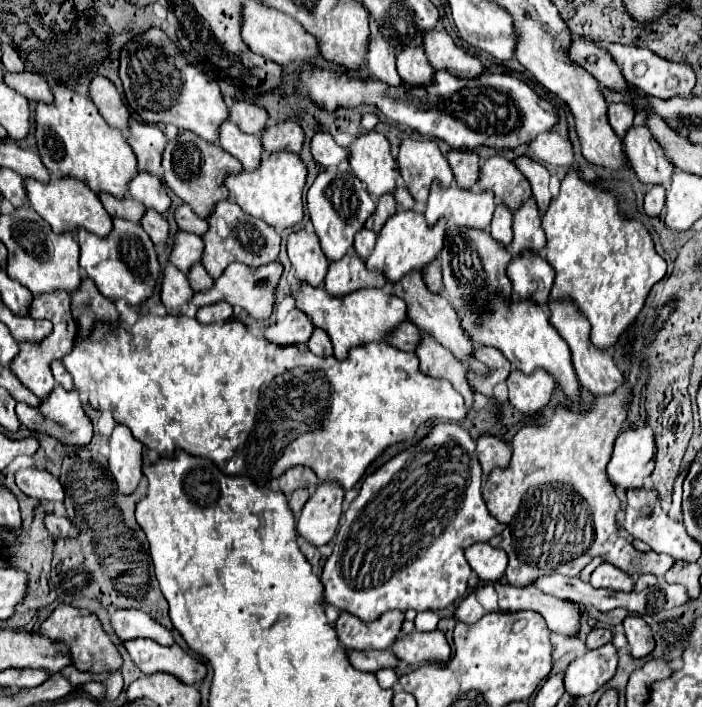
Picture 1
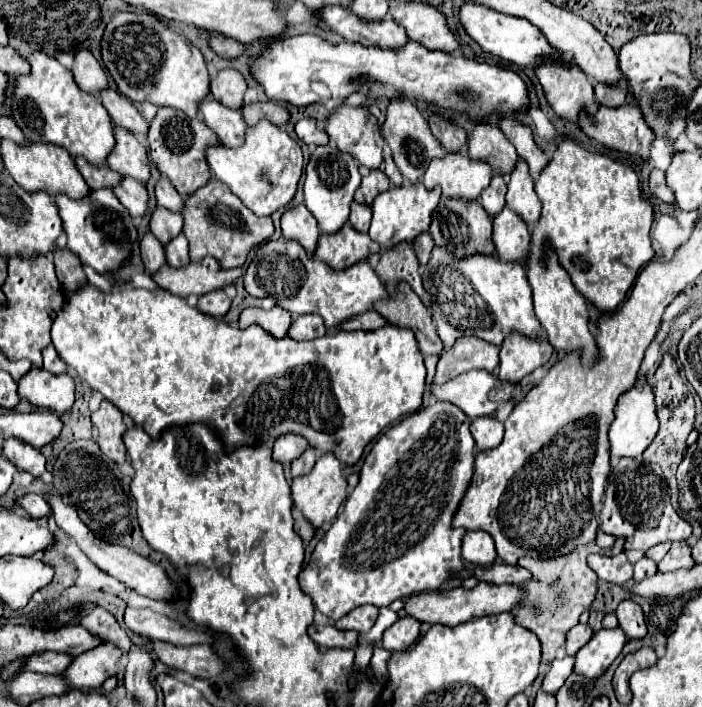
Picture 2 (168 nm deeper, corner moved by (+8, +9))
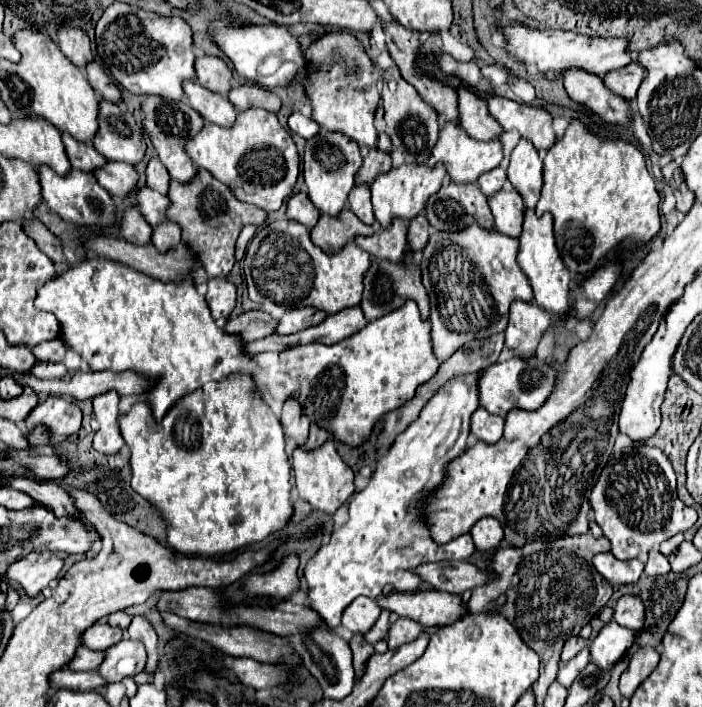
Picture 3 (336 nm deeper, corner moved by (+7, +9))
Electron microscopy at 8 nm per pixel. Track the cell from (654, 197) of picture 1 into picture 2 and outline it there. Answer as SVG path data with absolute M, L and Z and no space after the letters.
M652 170L650 172L650 180L648 180L648 186L650 186L650 194L662 202L674 202L672 198L672 192L668 190L666 186L666 180L664 180L664 172L662 170Z

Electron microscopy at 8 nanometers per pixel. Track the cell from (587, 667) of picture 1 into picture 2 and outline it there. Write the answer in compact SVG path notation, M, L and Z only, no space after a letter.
M602 628L592 636L592 640L586 646L582 646L576 652L574 672L584 678L596 680L616 660L624 644L626 644L626 634L620 628L614 628L614 630Z

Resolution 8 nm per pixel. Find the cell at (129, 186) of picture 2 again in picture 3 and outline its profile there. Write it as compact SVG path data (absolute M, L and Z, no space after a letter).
M107 160L105 166L99 170L93 170L97 182L113 196L125 196L127 192L135 190L137 186L137 172L127 162L111 162Z

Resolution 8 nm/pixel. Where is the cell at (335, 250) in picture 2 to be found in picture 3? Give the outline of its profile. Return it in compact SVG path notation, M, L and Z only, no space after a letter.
M343 208L337 216L321 214L311 230L311 240L327 254L335 254L337 248L349 244L357 234L373 234L373 228L363 224L349 208Z

